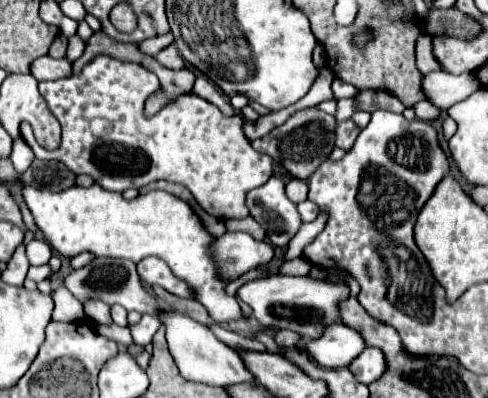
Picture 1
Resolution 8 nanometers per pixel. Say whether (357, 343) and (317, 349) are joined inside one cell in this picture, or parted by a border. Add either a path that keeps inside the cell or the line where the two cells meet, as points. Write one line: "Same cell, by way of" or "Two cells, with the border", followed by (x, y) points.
Same cell, by way of (337, 350)

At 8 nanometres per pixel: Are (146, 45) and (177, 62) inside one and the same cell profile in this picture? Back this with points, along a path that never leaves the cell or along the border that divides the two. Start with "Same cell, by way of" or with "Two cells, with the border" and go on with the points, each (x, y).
Two cells, with the border (155, 57), (159, 52), (161, 52), (161, 50), (164, 50), (165, 48), (167, 48), (167, 46), (170, 46), (172, 43), (174, 43)

